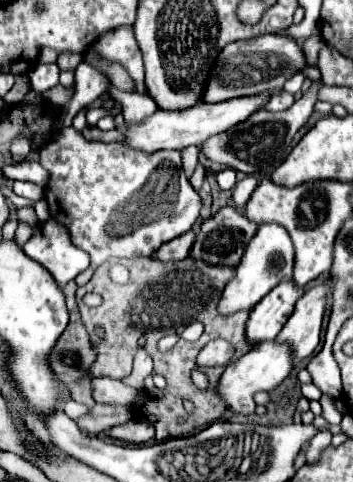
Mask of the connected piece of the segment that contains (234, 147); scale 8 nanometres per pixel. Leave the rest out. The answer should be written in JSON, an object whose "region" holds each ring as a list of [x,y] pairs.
{"region":[[[315,80],[311,84],[311,88],[285,112],[267,112],[267,110],[259,110],[257,114],[253,114],[251,118],[247,118],[245,122],[233,126],[227,132],[215,134],[213,138],[209,138],[201,150],[205,152],[205,156],[215,162],[215,164],[223,164],[229,166],[237,172],[243,174],[269,174],[275,166],[279,166],[285,148],[291,144],[295,132],[309,120],[313,106],[317,102],[317,90],[323,86],[321,80]]]}

